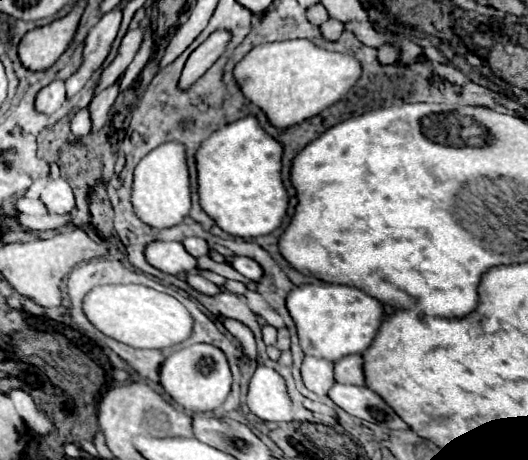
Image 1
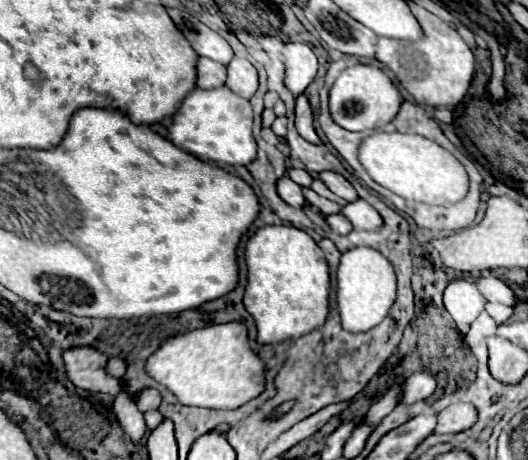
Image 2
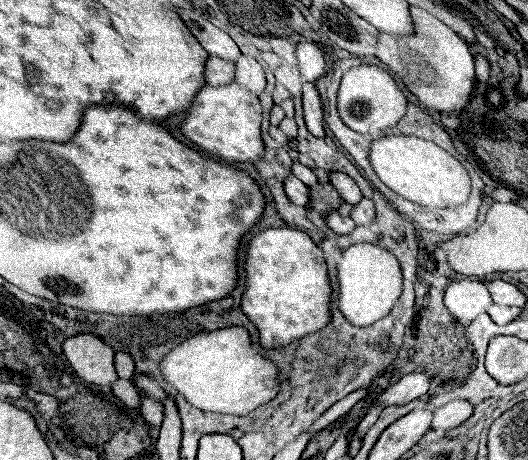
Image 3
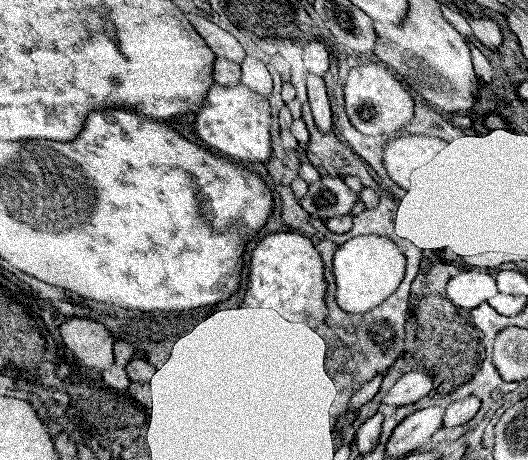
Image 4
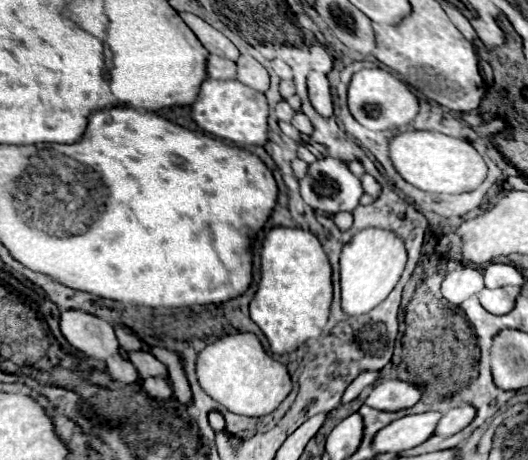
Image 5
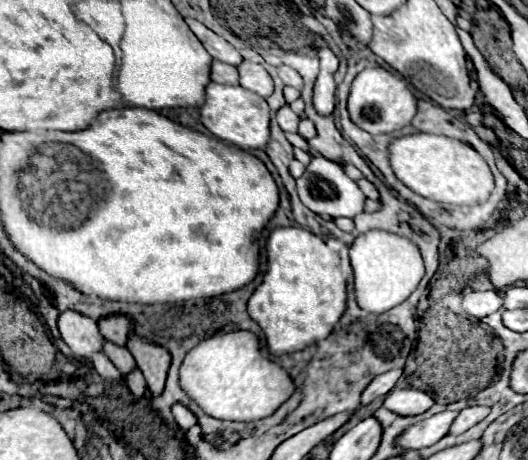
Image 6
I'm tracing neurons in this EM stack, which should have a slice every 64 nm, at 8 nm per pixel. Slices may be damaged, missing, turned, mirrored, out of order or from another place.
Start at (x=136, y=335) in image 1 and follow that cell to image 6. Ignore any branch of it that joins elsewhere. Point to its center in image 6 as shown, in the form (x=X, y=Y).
(x=437, y=168)

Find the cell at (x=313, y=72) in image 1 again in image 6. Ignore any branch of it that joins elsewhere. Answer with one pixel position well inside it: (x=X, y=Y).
(x=223, y=372)

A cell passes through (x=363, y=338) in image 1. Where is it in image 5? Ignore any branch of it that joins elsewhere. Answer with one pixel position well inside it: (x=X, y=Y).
(x=232, y=110)

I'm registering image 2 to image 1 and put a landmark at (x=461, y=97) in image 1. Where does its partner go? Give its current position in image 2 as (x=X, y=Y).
(x=47, y=319)

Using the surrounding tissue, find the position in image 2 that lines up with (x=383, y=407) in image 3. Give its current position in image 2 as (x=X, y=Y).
(x=384, y=413)

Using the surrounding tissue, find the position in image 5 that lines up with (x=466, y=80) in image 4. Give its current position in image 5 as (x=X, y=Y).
(x=470, y=83)

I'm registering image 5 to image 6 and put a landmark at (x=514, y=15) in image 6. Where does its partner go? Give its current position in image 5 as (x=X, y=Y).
(x=527, y=27)

